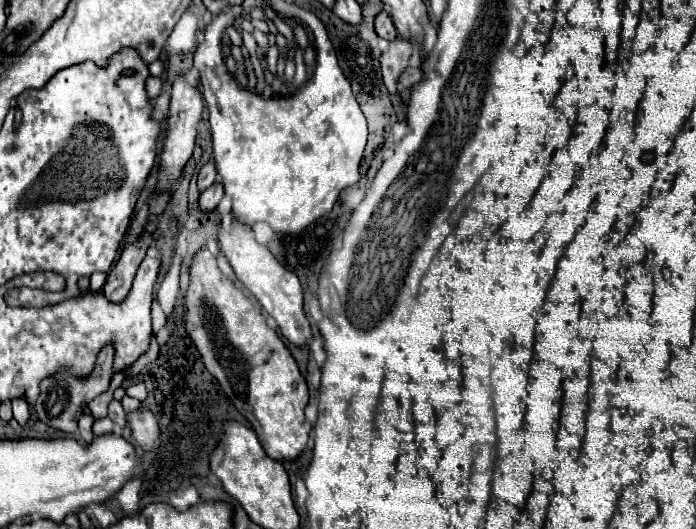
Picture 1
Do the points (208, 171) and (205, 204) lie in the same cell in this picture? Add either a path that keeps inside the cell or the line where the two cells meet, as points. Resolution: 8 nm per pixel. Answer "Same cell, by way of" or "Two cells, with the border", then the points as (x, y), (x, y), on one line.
Two cells, with the border (201, 193), (204, 190), (207, 190), (210, 186), (212, 186), (212, 184), (216, 182), (218, 178)

